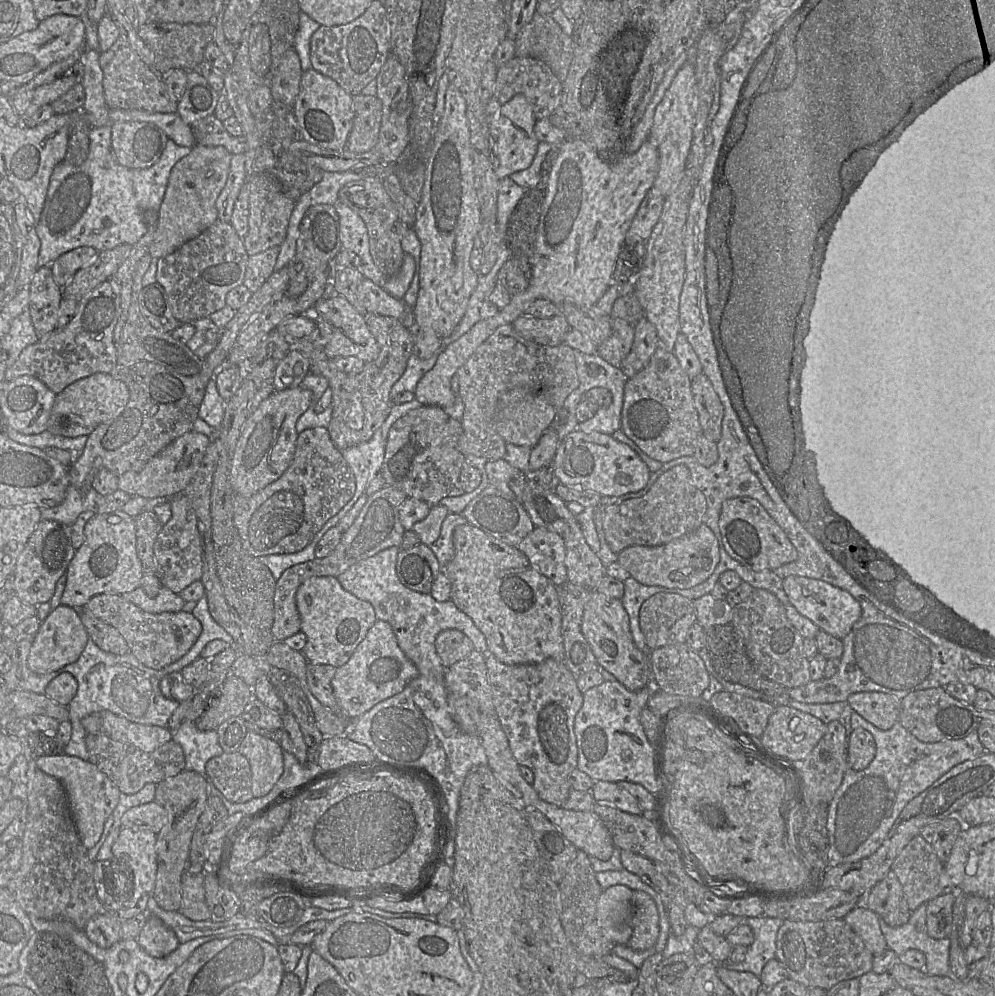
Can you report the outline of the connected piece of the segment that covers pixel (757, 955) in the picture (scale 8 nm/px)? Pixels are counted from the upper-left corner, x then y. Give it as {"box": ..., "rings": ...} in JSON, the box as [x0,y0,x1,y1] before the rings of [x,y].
{"box":[722,915,783,977],"rings":[[[765,915],[742,917],[742,924],[752,929],[754,941],[747,948],[747,954],[742,962],[722,964],[730,970],[751,972],[759,977],[765,964],[775,958],[777,932],[783,921]]]}

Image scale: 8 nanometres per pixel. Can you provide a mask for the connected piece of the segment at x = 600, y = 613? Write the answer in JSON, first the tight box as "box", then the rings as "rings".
{"box":[581,590,650,691],"rings":[[[593,590],[584,605],[581,632],[598,664],[613,674],[628,690],[638,691],[650,684],[648,651],[642,651],[635,645],[630,632],[629,616],[621,599],[610,598]]]}

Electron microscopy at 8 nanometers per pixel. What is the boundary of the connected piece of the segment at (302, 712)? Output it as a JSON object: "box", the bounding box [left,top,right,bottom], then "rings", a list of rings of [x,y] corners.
{"box":[268,668,324,767],"rings":[[[279,668],[270,669],[268,679],[286,704],[288,711],[298,721],[311,756],[311,765],[315,767],[315,757],[324,736],[317,727],[314,712],[300,682],[293,674]]]}

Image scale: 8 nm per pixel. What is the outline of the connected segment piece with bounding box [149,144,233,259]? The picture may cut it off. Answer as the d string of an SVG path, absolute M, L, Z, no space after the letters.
M196 144L192 148L192 152L174 166L159 211L155 238L149 249L149 254L152 258L159 259L173 254L185 243L198 237L219 220L216 202L227 183L232 157L233 154L223 146L211 147Z

